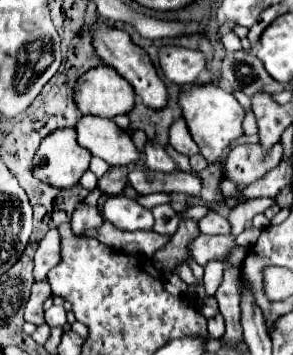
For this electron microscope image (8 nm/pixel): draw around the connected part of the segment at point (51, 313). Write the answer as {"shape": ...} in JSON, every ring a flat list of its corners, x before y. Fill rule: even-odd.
{"shape":[[51,305,45,311,45,323,49,327,63,327,67,323,67,313,65,313,63,305]]}

